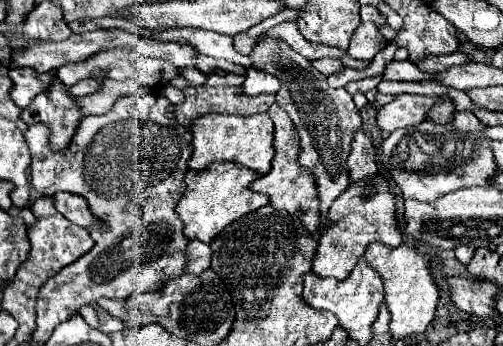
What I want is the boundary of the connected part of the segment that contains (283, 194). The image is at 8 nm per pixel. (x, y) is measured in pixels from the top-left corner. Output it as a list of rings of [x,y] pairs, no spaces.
[[[273,104],[267,110],[267,114],[269,114],[269,118],[275,124],[275,134],[273,134],[275,136],[273,138],[275,156],[273,156],[271,172],[267,176],[263,176],[263,178],[257,178],[251,184],[251,190],[265,194],[273,208],[287,210],[291,216],[299,218],[307,230],[311,230],[311,232],[315,232],[315,236],[319,236],[319,232],[323,230],[323,224],[321,224],[321,214],[319,214],[319,200],[317,200],[317,190],[315,190],[315,178],[305,168],[301,168],[299,162],[297,162],[299,134],[293,128],[291,118],[287,116],[287,112],[279,104]]]

